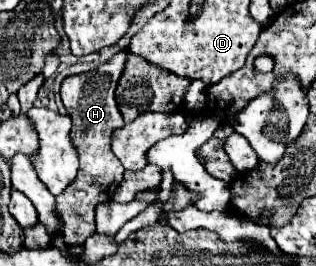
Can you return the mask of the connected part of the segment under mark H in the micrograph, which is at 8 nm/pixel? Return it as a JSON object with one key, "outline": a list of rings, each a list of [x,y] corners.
{"outline":[[[123,49],[115,53],[109,61],[99,65],[97,69],[79,75],[69,75],[61,83],[61,99],[67,113],[73,119],[71,139],[79,149],[79,161],[81,161],[75,181],[57,197],[57,213],[65,221],[63,237],[67,245],[83,245],[85,239],[95,233],[95,205],[111,201],[115,187],[123,179],[125,169],[121,161],[111,153],[109,137],[113,129],[123,127],[123,115],[119,113],[115,101],[115,85],[123,75],[127,53],[129,51]]]}

